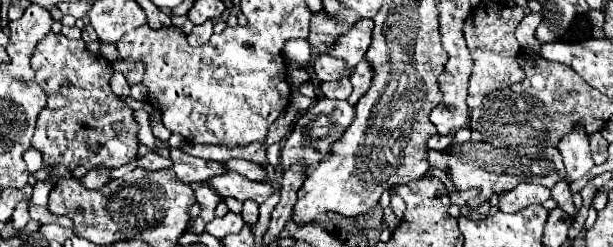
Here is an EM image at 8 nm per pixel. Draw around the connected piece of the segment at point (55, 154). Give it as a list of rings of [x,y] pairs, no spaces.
[[[51,31],[37,43],[31,55],[31,69],[35,71],[35,81],[47,93],[47,107],[39,113],[31,141],[33,149],[41,151],[43,155],[43,167],[65,165],[69,171],[73,171],[77,165],[83,165],[87,169],[117,169],[137,157],[137,123],[133,119],[133,111],[109,87],[113,67],[105,57],[91,53],[81,39],[73,41]]]

